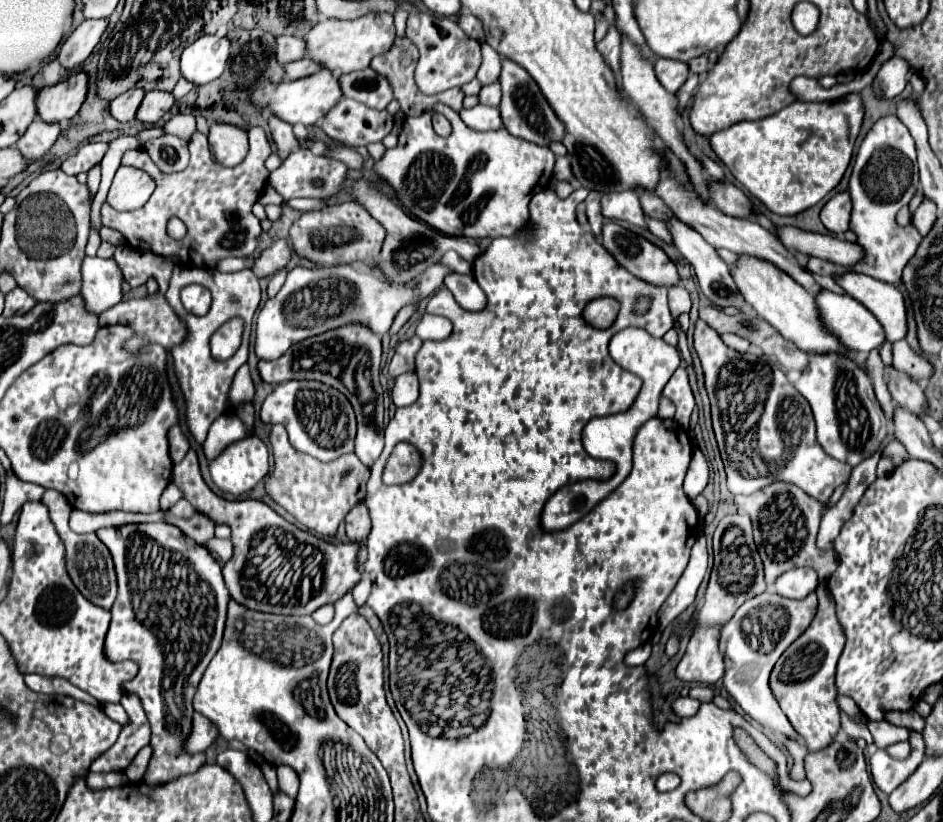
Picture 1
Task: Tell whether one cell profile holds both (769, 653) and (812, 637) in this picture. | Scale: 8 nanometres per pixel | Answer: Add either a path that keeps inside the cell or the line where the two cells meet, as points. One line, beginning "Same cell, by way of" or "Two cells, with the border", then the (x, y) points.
Two cells, with the border (770, 673), (775, 667), (777, 660), (781, 657), (781, 654), (799, 636), (803, 635), (803, 632), (807, 630), (813, 618), (815, 618)

